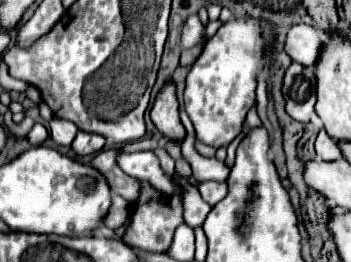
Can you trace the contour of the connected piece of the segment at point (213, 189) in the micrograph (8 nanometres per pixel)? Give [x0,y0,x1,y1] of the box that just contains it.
[198,181,228,207]

